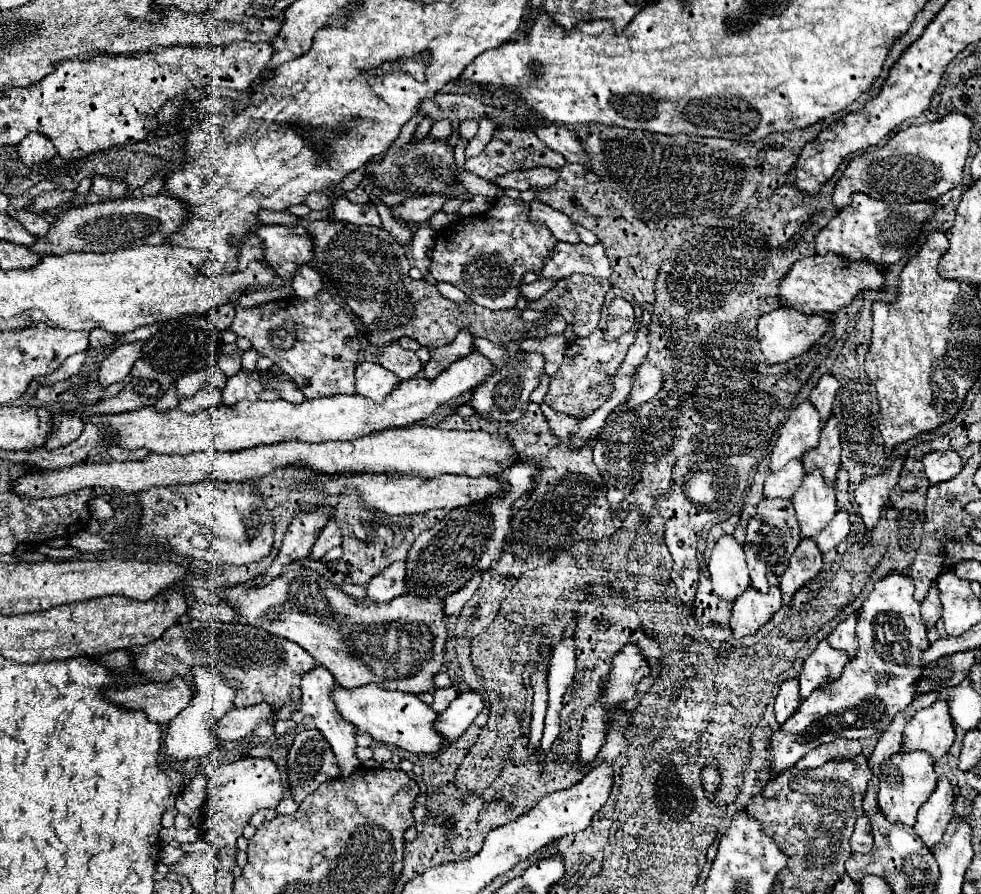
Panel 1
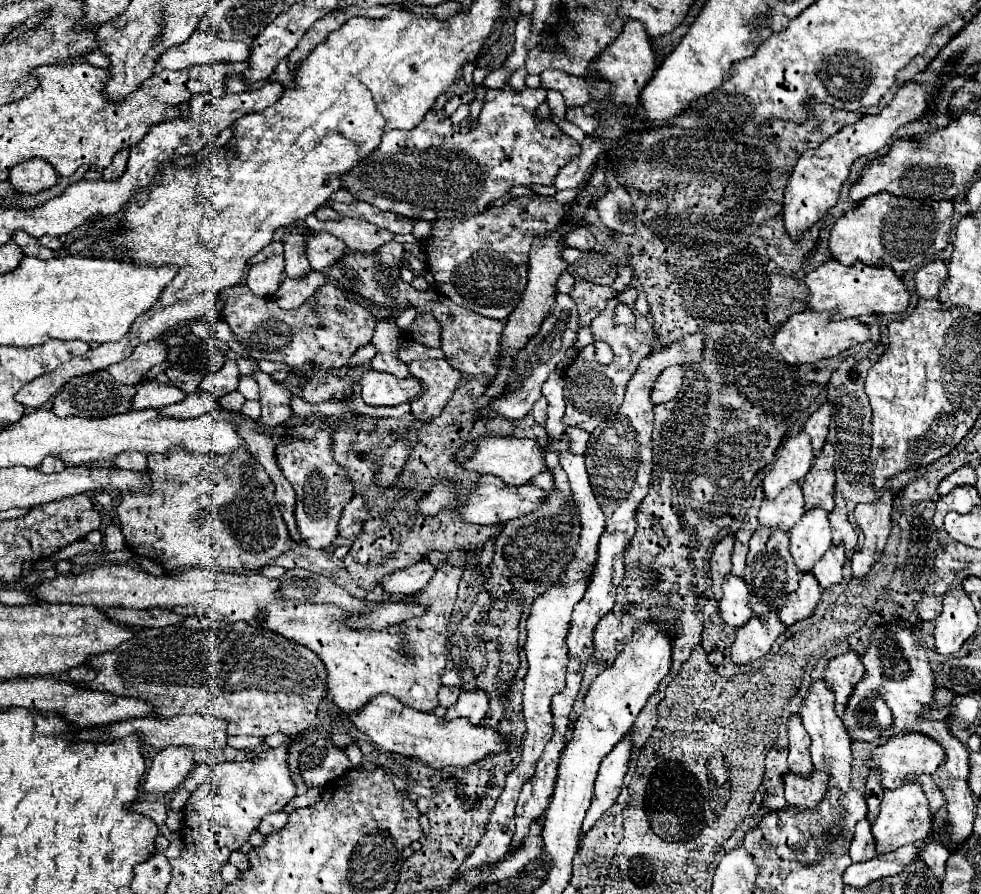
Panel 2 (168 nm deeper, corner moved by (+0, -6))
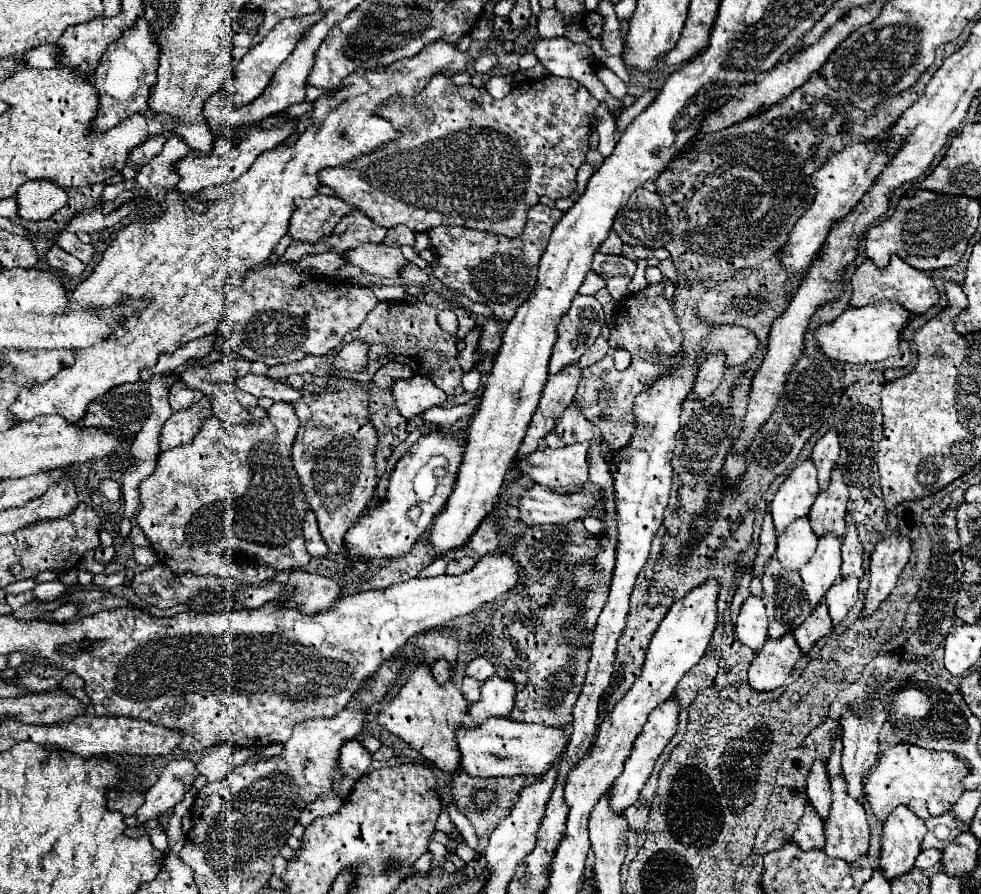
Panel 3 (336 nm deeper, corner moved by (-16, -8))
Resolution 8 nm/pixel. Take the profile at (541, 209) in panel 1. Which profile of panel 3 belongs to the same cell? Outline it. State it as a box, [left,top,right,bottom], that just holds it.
[598,230,622,254]

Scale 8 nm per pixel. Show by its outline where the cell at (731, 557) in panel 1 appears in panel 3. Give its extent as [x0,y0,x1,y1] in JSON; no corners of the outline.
[736,596,768,652]

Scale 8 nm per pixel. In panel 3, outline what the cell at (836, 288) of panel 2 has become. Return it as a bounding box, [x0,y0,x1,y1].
[850,256,940,314]

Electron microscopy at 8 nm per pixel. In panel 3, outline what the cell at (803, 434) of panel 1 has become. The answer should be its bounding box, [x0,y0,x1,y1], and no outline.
[770,458,820,532]

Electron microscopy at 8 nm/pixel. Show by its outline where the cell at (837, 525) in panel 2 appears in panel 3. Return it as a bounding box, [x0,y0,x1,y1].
[842,516,864,578]

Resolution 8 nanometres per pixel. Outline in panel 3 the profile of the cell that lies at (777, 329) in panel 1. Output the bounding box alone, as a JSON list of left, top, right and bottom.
[814,302,910,364]

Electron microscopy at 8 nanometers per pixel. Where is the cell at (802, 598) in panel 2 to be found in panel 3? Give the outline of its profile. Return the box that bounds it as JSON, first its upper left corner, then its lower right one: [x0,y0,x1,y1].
[794,602,832,652]

